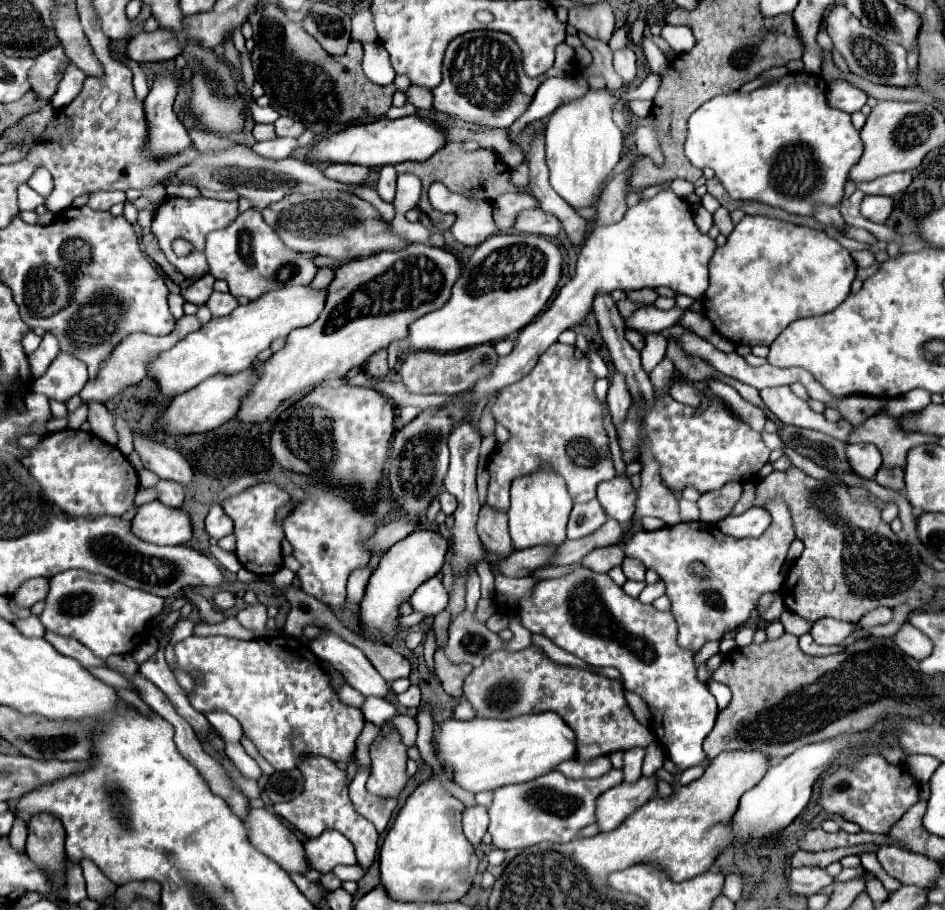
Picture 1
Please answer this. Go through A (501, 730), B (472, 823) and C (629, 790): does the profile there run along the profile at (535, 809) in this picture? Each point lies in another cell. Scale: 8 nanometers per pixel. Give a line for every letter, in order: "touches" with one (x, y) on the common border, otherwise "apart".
A: touches (527, 781)
B: touches (488, 820)
C: touches (599, 795)

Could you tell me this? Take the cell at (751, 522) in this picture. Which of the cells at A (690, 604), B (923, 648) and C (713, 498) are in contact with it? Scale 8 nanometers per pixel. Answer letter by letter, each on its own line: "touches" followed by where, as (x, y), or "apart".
A: touches (747, 537)
B: apart
C: touches (723, 518)

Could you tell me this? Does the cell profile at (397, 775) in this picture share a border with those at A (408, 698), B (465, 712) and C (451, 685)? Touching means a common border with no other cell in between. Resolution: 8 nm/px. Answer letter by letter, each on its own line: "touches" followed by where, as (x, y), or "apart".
A: apart
B: apart
C: apart

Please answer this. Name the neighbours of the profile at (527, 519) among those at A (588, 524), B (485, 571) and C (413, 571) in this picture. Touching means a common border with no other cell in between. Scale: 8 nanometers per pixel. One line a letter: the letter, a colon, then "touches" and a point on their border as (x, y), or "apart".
A: touches (568, 520)
B: apart
C: apart

